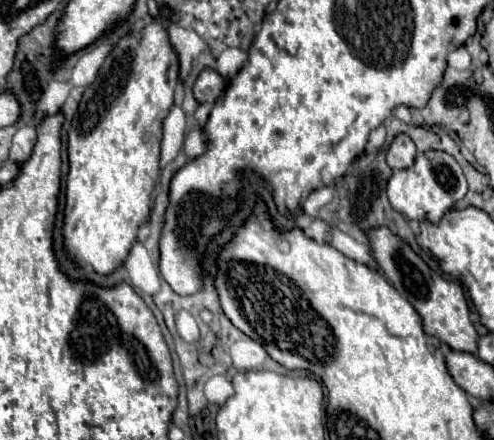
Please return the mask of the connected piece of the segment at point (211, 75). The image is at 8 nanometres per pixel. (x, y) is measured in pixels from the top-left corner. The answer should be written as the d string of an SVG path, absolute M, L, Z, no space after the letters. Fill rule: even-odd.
M203 69L193 85L193 95L199 103L215 103L215 99L225 91L225 79L215 69Z

